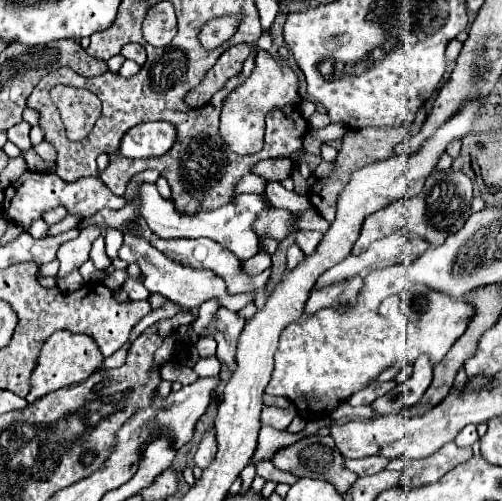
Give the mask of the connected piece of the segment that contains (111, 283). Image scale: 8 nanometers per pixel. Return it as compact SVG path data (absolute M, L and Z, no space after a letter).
M115 270L108 276L108 287L113 291L117 291L127 281L127 277L126 270Z

